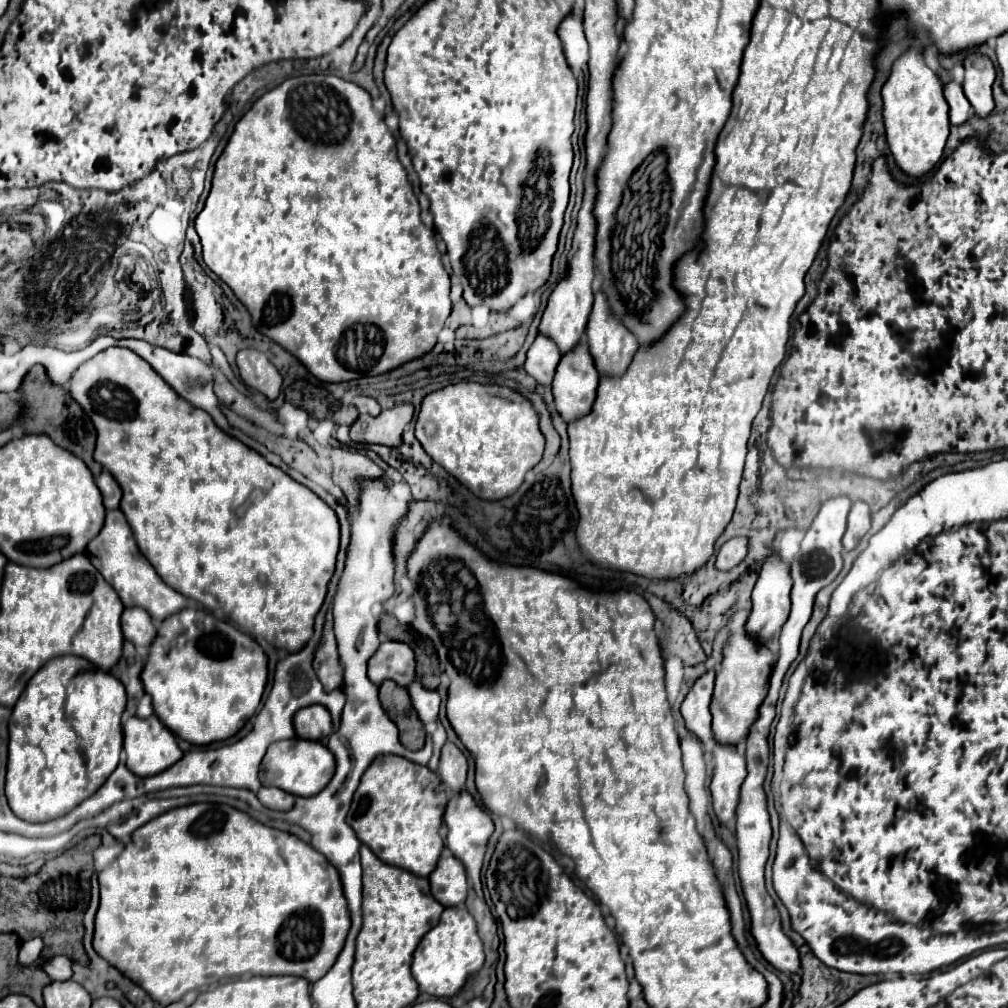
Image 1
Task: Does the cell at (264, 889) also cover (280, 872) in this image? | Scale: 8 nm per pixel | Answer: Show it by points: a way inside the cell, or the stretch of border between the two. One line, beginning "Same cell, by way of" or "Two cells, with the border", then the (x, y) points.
Same cell, by way of (272, 885)

